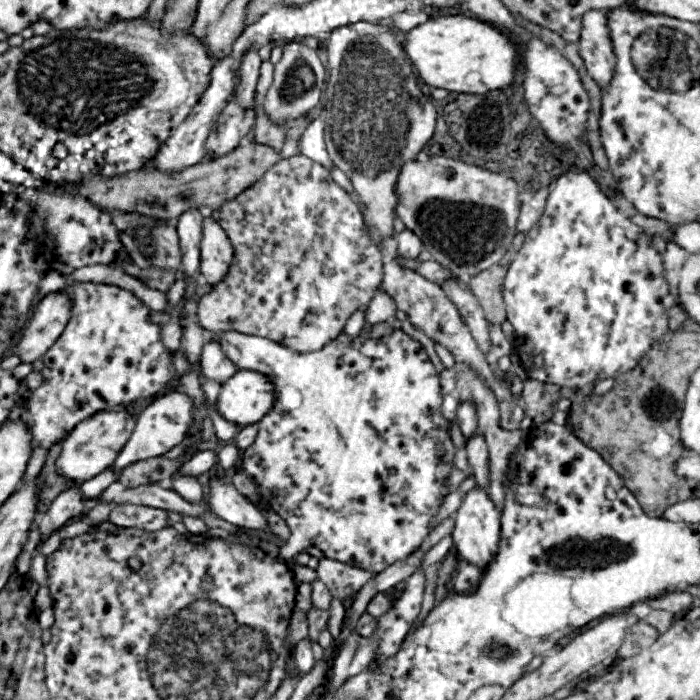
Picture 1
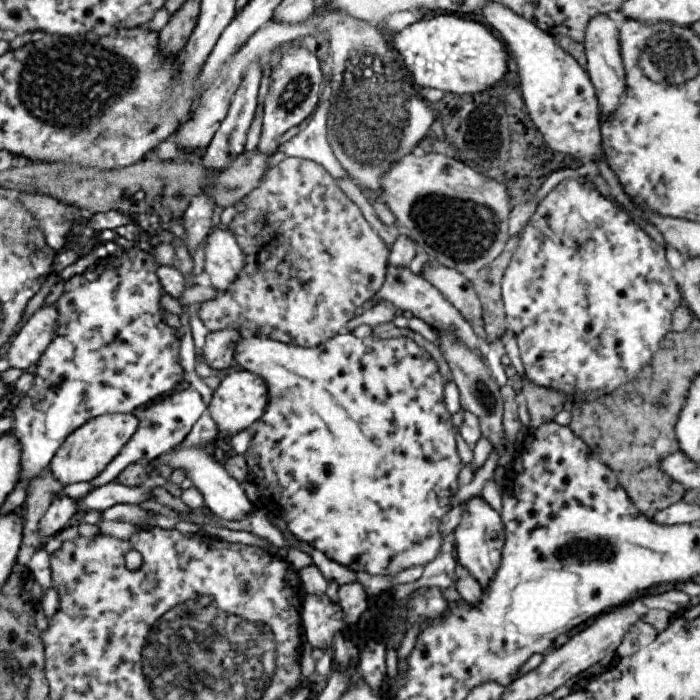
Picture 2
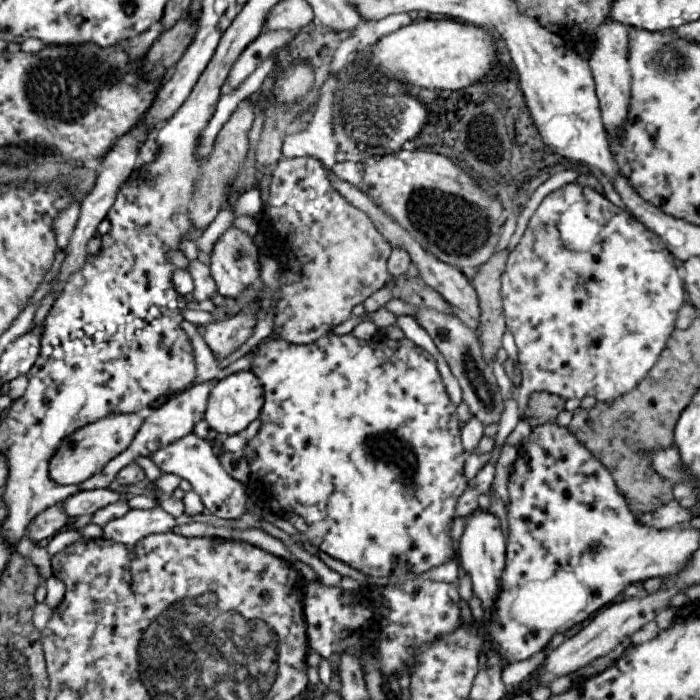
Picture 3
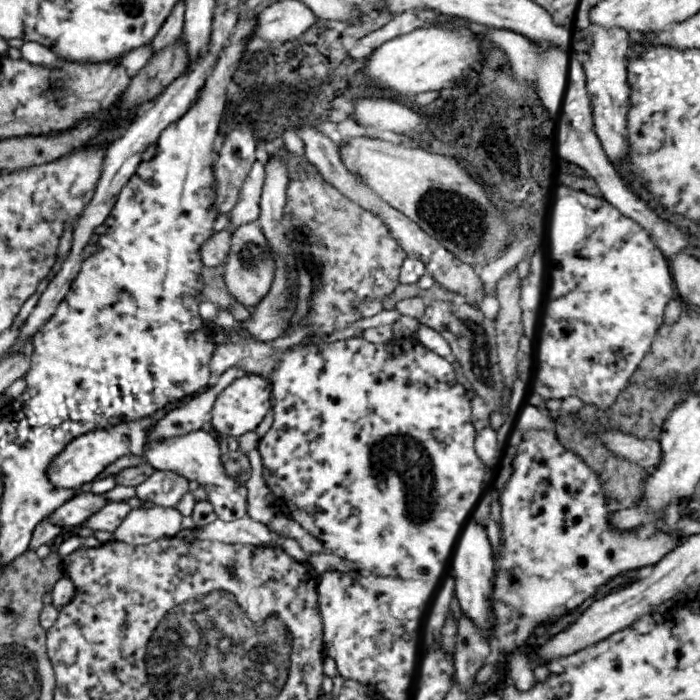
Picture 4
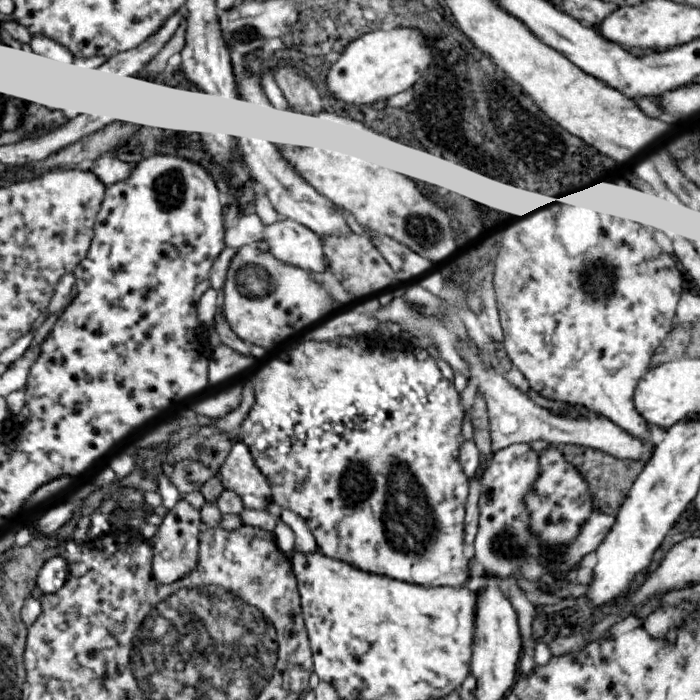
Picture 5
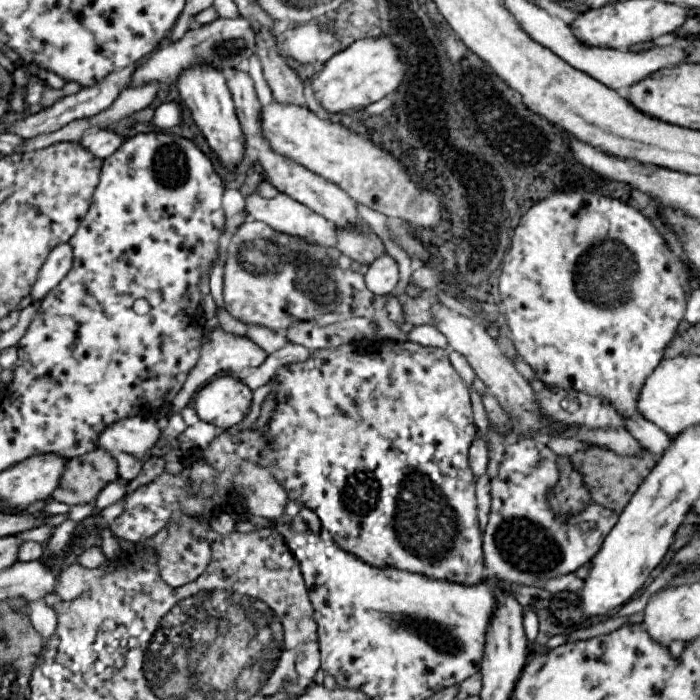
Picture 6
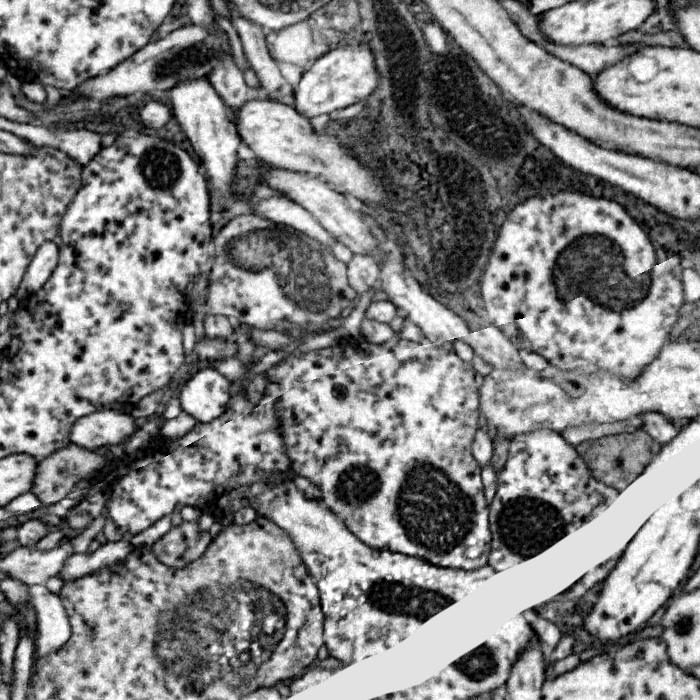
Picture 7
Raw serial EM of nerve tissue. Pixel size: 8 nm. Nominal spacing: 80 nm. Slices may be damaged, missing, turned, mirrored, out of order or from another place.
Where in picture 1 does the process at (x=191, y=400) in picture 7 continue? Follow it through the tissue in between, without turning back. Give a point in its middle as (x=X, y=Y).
(x=246, y=398)

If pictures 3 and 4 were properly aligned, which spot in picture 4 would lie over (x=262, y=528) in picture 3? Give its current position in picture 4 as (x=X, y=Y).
(x=272, y=530)

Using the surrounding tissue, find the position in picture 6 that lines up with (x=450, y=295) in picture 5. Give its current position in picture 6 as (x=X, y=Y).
(x=461, y=296)

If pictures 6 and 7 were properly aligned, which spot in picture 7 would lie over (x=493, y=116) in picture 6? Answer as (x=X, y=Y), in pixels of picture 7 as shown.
(x=476, y=111)

